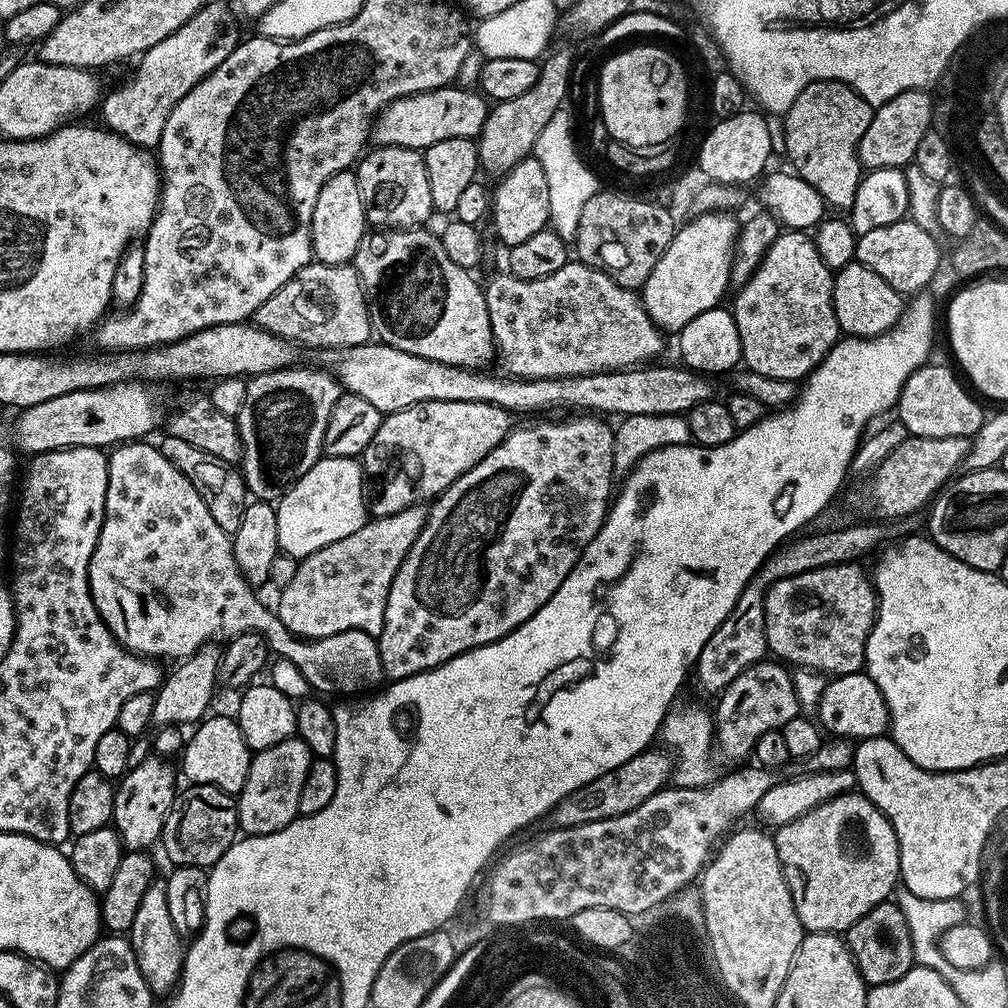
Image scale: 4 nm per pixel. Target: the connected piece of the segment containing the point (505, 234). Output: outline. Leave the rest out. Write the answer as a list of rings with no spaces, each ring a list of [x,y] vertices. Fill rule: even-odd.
[[[535,158],[518,162],[495,184],[496,192],[494,188],[490,196],[490,221],[496,227],[496,236],[504,246],[526,242],[526,238],[549,227],[550,186],[546,186],[546,170],[542,170],[542,162]]]

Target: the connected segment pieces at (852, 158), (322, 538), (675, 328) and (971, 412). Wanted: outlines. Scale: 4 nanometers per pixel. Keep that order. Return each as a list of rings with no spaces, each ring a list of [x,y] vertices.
[[[816,80],[808,84],[794,98],[788,112],[783,113],[784,148],[788,151],[791,171],[802,177],[823,198],[825,205],[832,210],[847,210],[852,207],[854,194],[860,185],[862,165],[860,163],[860,143],[862,134],[866,134],[866,126],[872,121],[873,105],[864,101],[856,91],[841,80]]]
[[[324,456],[317,460],[302,478],[280,497],[275,505],[277,514],[277,542],[279,551],[285,556],[303,558],[322,550],[322,546],[330,546],[330,542],[338,542],[338,538],[346,538],[346,534],[354,534],[369,519],[370,513],[364,491],[364,470],[359,459],[351,456]]]
[[[731,211],[726,212],[701,212],[699,214],[693,215],[692,221],[689,224],[681,223],[677,227],[674,238],[670,242],[670,246],[666,250],[666,254],[662,254],[662,258],[658,258],[658,266],[654,266],[654,270],[650,270],[650,278],[646,278],[642,289],[642,299],[644,302],[644,309],[646,314],[650,314],[650,318],[654,321],[656,325],[660,327],[665,333],[668,334],[679,334],[681,330],[686,326],[688,322],[694,320],[698,317],[698,314],[703,314],[706,310],[711,308],[721,307],[722,301],[720,300],[724,296],[724,291],[730,288],[730,281],[732,278],[732,254],[736,246],[736,237],[738,235],[738,220],[735,220],[733,213]]]
[[[929,362],[914,370],[910,378],[906,378],[906,386],[902,386],[898,405],[898,419],[906,426],[909,436],[971,438],[984,425],[986,412],[980,409],[981,401],[969,391],[965,381],[957,376],[946,365]]]

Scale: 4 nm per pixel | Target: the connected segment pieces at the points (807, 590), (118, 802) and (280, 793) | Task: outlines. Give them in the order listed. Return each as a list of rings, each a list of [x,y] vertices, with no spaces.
[[[849,562],[806,570],[806,574],[794,574],[790,578],[774,582],[764,593],[768,652],[777,661],[797,669],[812,669],[828,678],[845,676],[864,668],[866,642],[876,621],[876,590],[869,573],[867,576],[858,565],[859,563]]]
[[[152,754],[147,760],[139,762],[138,766],[129,768],[115,785],[112,824],[119,832],[125,849],[143,852],[151,849],[151,844],[155,840],[157,843],[163,837],[164,819],[178,795],[178,787],[176,788],[178,772],[168,764],[171,763],[167,759]]]
[[[299,738],[278,742],[278,746],[270,746],[253,755],[246,786],[242,786],[238,793],[236,810],[240,819],[238,828],[244,836],[274,834],[300,815],[298,798],[302,794],[302,785],[306,783],[306,770],[310,770],[313,759],[306,742]]]

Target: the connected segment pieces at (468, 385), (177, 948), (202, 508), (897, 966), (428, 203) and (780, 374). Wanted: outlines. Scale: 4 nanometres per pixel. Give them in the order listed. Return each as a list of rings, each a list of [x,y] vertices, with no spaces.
[[[369,342],[366,344],[359,344],[358,346],[350,346],[349,348],[325,348],[319,353],[319,363],[323,365],[327,371],[331,372],[337,380],[340,381],[341,389],[345,393],[353,396],[361,396],[366,398],[366,402],[370,402],[370,406],[374,406],[381,412],[381,414],[387,414],[389,412],[397,412],[403,408],[409,408],[414,406],[418,402],[426,402],[427,400],[437,400],[438,402],[486,402],[487,404],[493,404],[499,408],[505,408],[510,413],[519,414],[519,412],[544,412],[547,408],[576,408],[572,410],[583,410],[588,414],[605,414],[609,412],[610,415],[616,416],[615,418],[623,418],[626,416],[637,416],[638,414],[674,414],[679,416],[686,414],[694,406],[698,406],[702,402],[713,399],[714,392],[712,392],[712,384],[707,375],[701,374],[697,371],[691,370],[691,368],[685,366],[678,366],[678,368],[652,368],[656,366],[637,366],[630,368],[622,372],[591,372],[588,376],[563,376],[562,378],[538,378],[537,380],[518,380],[515,376],[507,374],[499,374],[500,376],[487,376],[489,373],[484,370],[473,370],[471,368],[455,368],[449,364],[443,364],[442,362],[434,362],[433,360],[427,360],[426,358],[418,358],[418,354],[406,354],[406,350],[398,350],[394,346],[389,344],[381,344],[379,342]]]
[[[153,882],[142,902],[138,902],[138,914],[134,914],[134,926],[130,933],[130,943],[134,950],[134,958],[138,962],[138,970],[142,970],[142,978],[151,990],[153,997],[167,997],[180,983],[180,971],[184,968],[185,941],[174,930],[174,922],[170,919],[170,905],[166,902],[166,890],[163,883]]]
[[[125,442],[107,453],[104,521],[88,567],[92,601],[113,638],[138,656],[165,656],[181,662],[205,644],[227,642],[243,632],[258,632],[275,655],[277,652],[285,656],[300,671],[301,678],[310,687],[325,692],[320,693],[325,697],[360,698],[379,689],[385,674],[377,637],[362,630],[342,630],[342,634],[330,634],[321,640],[293,636],[275,611],[255,596],[257,593],[235,561],[233,537],[214,522],[210,510],[206,510],[206,502],[202,502],[202,494],[194,490],[190,478],[179,472],[155,443],[144,443],[148,442]]]
[[[885,902],[874,906],[846,933],[846,943],[850,954],[856,959],[858,970],[865,984],[889,984],[898,982],[902,974],[914,967],[914,946],[910,942],[910,926],[906,926],[906,914],[895,902]]]
[[[392,145],[373,149],[369,149],[356,166],[365,221],[376,228],[415,228],[427,223],[435,208],[423,153],[419,149]]]
[[[784,230],[777,236],[776,240],[770,246],[770,250],[766,250],[766,254],[762,258],[762,262],[756,268],[756,272],[750,277],[745,284],[739,285],[736,301],[730,304],[730,311],[737,322],[738,334],[741,336],[741,354],[743,363],[746,365],[747,371],[757,372],[758,374],[766,374],[766,378],[782,378],[783,380],[803,381],[816,367],[826,358],[826,354],[831,350],[836,341],[841,339],[842,333],[840,323],[834,314],[834,302],[832,301],[832,278],[833,269],[827,268],[822,262],[822,258],[818,258],[818,250],[814,246],[812,236],[804,230]]]

